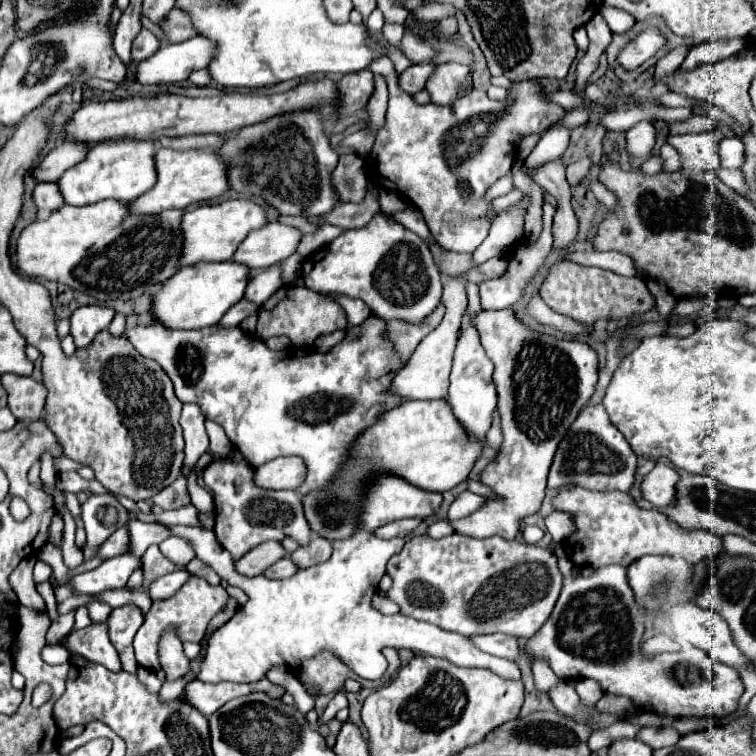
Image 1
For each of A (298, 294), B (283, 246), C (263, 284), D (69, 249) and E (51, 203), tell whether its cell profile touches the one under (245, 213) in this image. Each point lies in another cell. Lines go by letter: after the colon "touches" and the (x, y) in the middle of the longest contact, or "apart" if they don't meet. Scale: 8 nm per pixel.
A: apart
B: touches (245, 237)
C: apart
D: touches (182, 239)
E: apart

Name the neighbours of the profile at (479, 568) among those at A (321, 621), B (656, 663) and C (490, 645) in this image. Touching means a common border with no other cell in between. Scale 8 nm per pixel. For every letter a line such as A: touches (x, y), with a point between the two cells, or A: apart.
A: touches (434, 624)
B: touches (550, 614)
C: touches (497, 632)

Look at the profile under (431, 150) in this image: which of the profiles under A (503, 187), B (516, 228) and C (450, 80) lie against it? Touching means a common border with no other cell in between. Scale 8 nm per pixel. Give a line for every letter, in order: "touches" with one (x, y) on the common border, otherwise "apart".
A: touches (491, 185)
B: touches (484, 238)
C: touches (446, 104)

